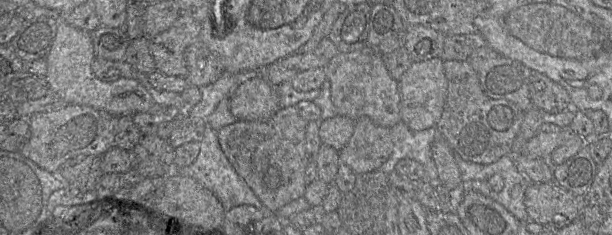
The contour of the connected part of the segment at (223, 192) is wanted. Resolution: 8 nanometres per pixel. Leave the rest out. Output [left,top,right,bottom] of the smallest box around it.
[172,121,263,212]

